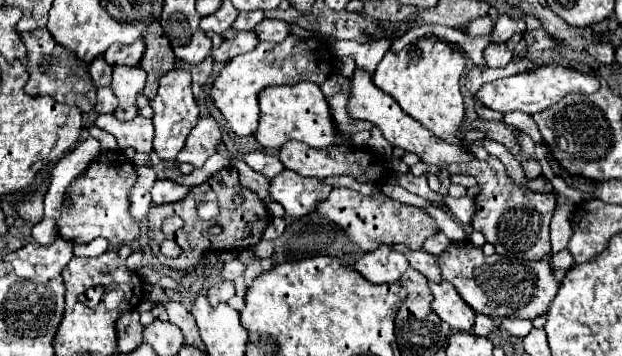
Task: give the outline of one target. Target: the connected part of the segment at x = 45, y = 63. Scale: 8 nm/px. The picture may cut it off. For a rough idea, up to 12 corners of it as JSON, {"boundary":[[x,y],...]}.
{"boundary":[[47,28],[21,32],[27,94],[89,112],[89,66]]}

